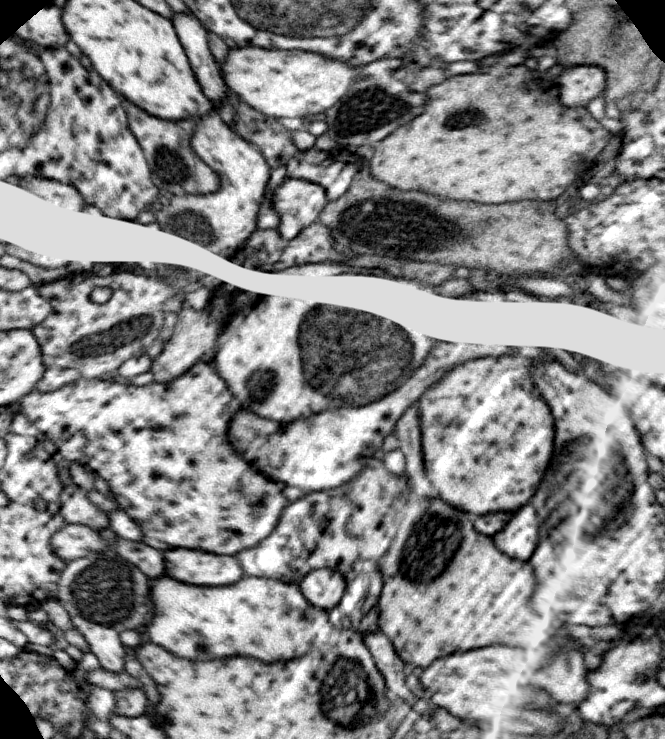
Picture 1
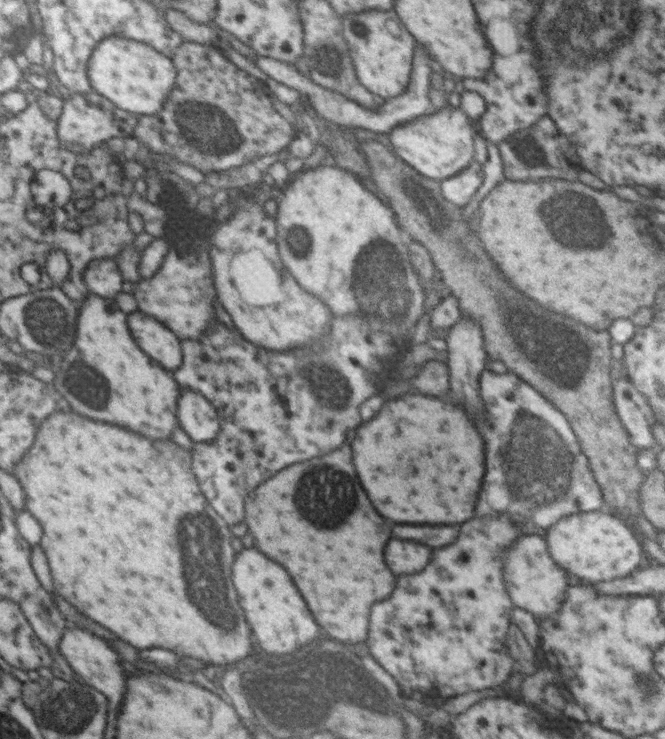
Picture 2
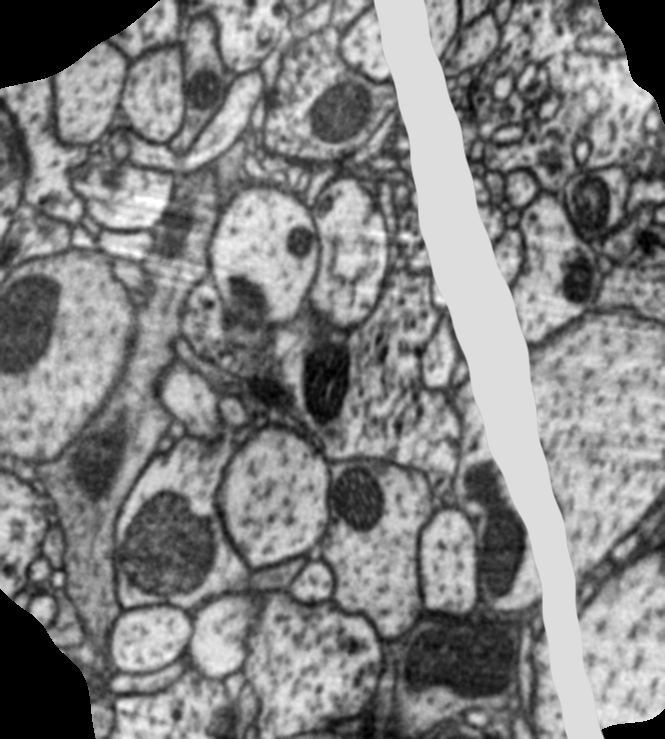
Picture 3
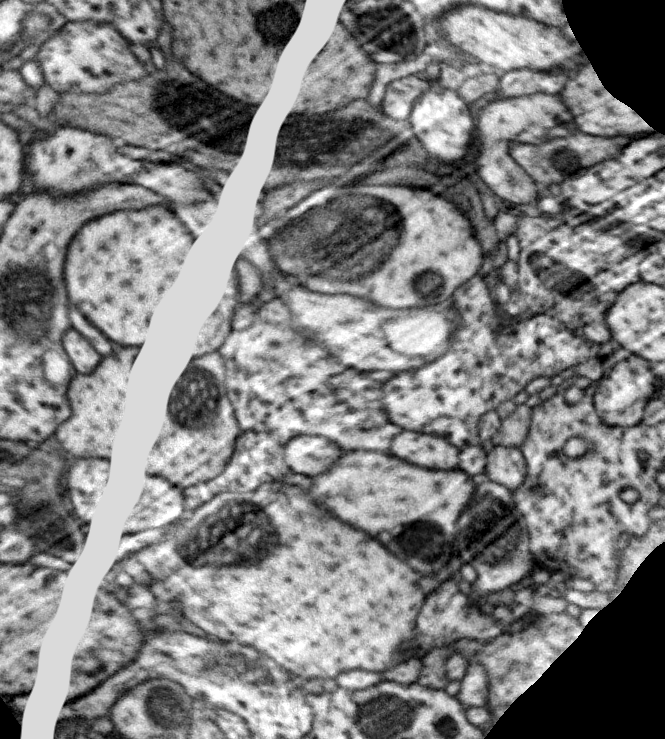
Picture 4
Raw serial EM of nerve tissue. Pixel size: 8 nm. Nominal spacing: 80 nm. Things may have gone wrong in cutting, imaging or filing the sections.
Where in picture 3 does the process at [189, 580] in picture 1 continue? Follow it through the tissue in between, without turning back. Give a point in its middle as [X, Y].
[503, 263]

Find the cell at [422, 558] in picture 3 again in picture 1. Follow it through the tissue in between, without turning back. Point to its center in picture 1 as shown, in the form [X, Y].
[485, 684]

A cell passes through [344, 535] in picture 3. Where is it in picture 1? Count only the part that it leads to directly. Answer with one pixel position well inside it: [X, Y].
[439, 588]

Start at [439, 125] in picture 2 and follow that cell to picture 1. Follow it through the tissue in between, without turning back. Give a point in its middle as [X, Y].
[300, 205]

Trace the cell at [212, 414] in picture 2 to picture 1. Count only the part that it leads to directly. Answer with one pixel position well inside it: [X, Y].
[328, 587]

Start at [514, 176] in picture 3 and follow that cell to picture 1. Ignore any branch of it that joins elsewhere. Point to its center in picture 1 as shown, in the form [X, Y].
[75, 540]

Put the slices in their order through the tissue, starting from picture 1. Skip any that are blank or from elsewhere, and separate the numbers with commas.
1, 4, 2, 3

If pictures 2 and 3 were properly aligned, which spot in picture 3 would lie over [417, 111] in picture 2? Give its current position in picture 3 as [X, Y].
[141, 164]

